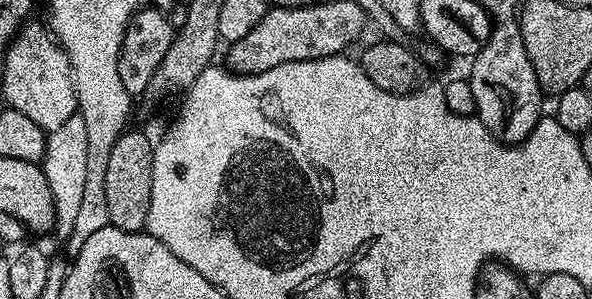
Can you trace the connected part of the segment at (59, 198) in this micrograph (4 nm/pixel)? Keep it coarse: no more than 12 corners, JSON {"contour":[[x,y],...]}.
{"contour":[[78,113],[48,132],[44,176],[55,199],[54,258],[73,231],[86,178],[87,132]]}

